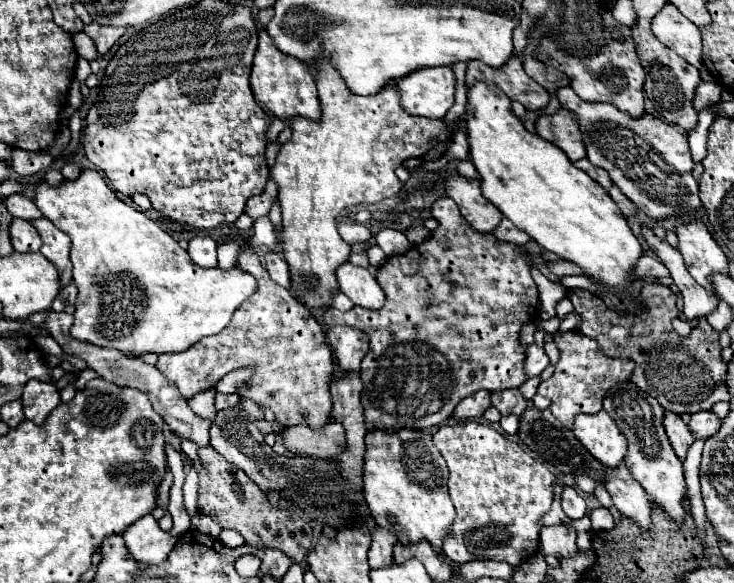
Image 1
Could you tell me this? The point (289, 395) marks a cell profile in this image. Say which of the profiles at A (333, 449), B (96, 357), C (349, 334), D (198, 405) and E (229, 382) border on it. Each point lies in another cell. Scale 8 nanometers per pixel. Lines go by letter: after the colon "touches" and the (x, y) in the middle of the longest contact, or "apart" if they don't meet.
A: touches (307, 426)
B: touches (170, 382)
C: touches (329, 346)
D: touches (200, 392)
E: touches (237, 369)

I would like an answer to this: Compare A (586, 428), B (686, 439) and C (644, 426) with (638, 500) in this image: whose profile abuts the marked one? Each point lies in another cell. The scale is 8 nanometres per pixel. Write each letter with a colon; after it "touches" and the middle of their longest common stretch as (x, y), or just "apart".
A: touches (614, 466)
B: apart
C: touches (638, 483)

